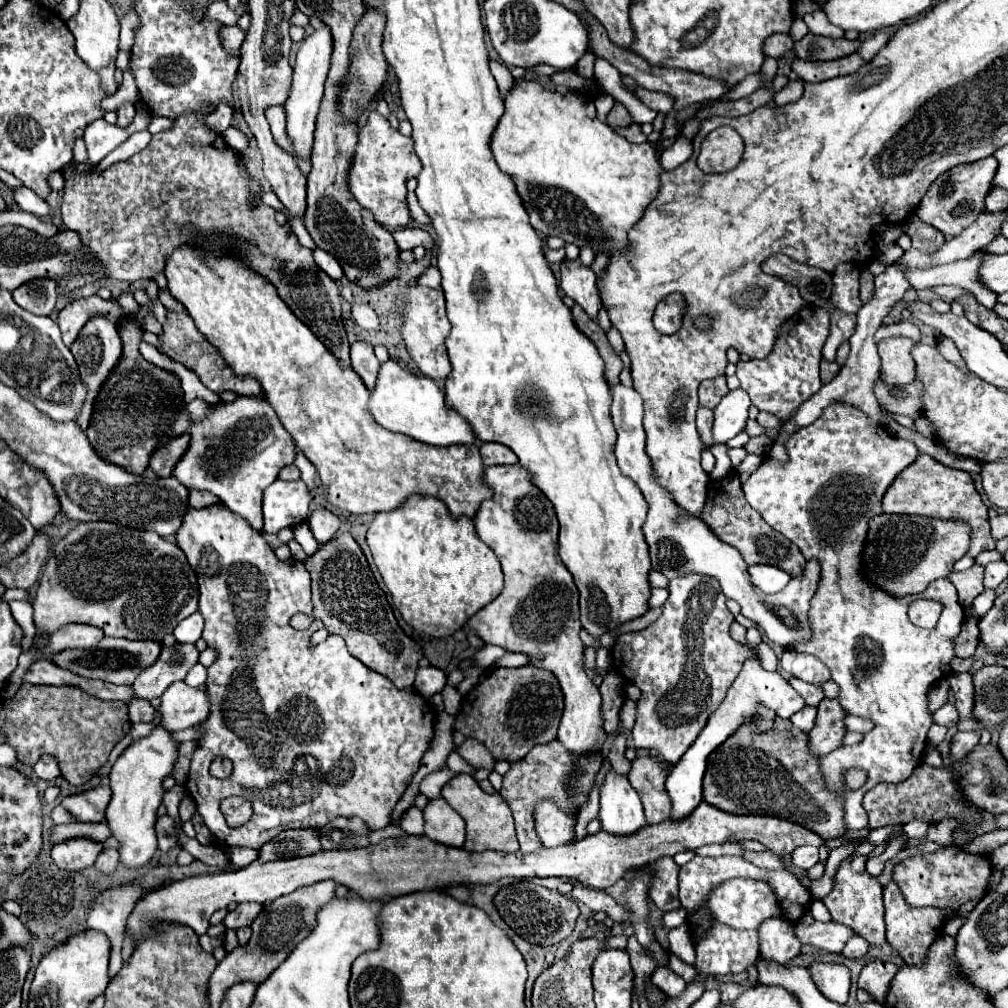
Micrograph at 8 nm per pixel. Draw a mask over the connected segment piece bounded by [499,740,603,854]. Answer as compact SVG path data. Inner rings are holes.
M555 740L543 746L535 746L521 762L511 764L509 772L503 776L503 788L499 794L513 810L521 852L529 854L543 848L535 832L533 818L535 806L541 802L541 798L553 800L561 810L571 810L571 814L579 814L579 810L589 802L589 794L595 784L595 776L601 768L601 762L603 762L601 752L591 754L591 758L575 758L575 754L567 754L567 750L563 750L563 744Z

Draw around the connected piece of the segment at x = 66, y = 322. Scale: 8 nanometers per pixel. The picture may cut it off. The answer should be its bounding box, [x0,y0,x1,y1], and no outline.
[57,296,125,346]

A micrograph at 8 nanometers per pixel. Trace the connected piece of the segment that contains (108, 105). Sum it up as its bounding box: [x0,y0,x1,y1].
[103,70,139,112]

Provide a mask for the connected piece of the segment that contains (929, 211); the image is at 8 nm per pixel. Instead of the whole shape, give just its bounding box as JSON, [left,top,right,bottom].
[917,156,997,236]

